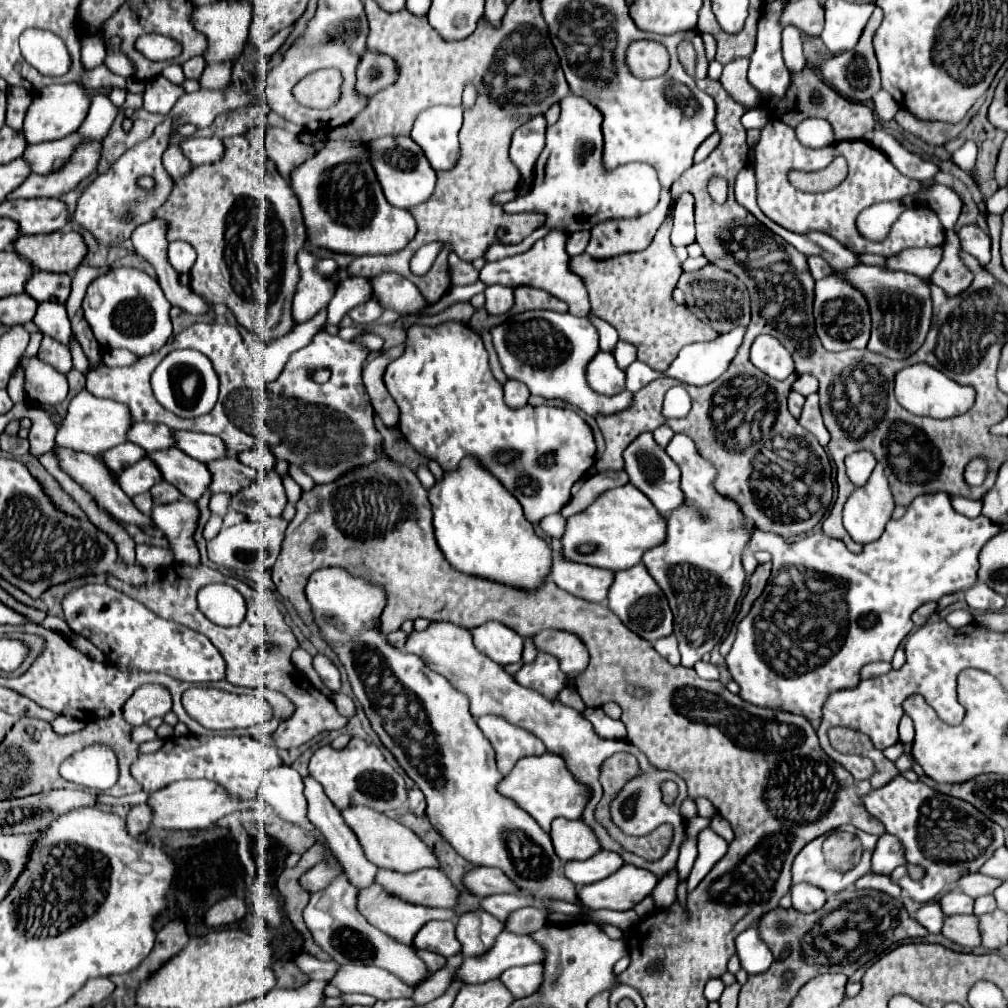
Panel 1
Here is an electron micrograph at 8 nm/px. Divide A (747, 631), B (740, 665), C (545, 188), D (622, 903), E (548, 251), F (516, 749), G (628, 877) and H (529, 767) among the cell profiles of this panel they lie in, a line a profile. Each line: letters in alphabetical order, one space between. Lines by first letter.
A B
C
D G
E
F
H

